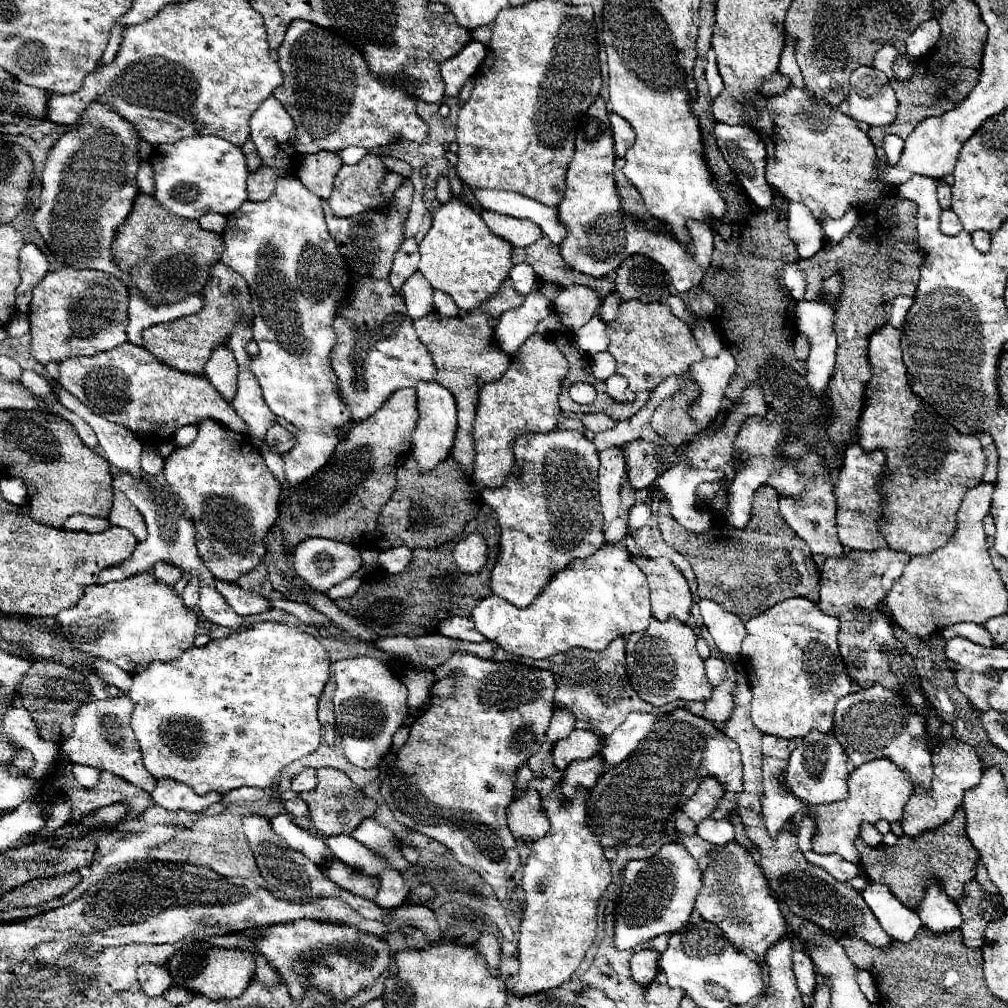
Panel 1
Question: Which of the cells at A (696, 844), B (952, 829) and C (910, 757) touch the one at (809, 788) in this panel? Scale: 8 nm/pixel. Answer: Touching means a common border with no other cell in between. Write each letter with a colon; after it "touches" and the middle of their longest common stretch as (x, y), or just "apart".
A: apart
B: apart
C: touches (843, 748)

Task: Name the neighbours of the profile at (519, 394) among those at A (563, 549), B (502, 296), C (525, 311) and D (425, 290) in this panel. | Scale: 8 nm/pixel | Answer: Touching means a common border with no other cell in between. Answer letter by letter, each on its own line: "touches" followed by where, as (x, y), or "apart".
A: touches (514, 457)
B: touches (472, 431)
C: touches (522, 344)
D: apart

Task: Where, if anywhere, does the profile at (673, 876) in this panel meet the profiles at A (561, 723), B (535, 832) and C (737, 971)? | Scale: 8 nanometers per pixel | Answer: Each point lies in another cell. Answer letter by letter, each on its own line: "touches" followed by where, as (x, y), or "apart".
A: apart
B: apart
C: touches (683, 926)

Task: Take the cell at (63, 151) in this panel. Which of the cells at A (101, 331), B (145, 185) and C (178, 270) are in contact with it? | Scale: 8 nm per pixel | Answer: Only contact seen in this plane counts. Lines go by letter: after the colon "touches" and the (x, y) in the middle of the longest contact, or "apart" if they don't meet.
A: touches (96, 270)
B: touches (135, 177)
C: touches (113, 238)

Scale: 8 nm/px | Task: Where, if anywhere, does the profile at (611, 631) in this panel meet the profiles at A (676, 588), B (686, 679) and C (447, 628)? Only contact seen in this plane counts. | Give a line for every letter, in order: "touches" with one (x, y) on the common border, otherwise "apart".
A: touches (649, 594)
B: touches (642, 630)
C: touches (476, 629)

